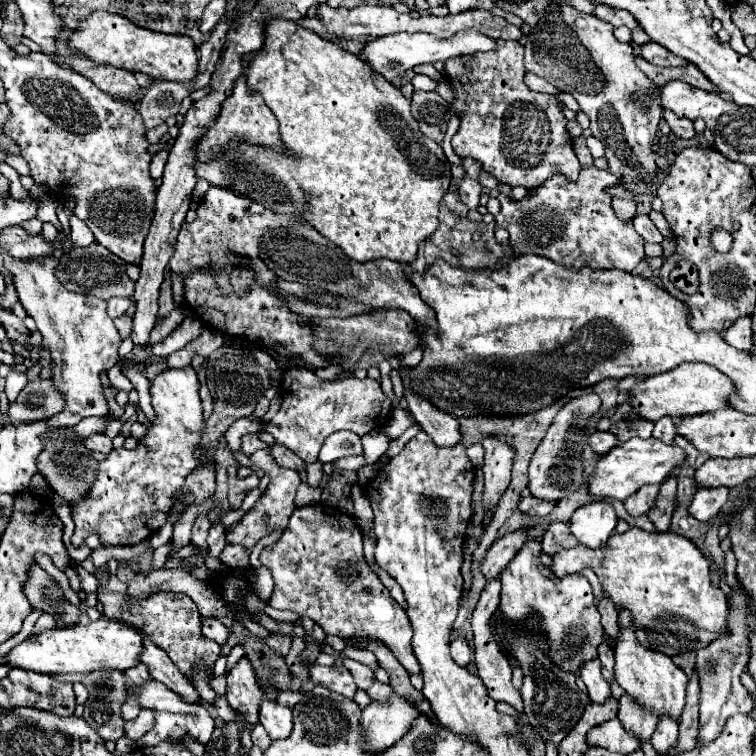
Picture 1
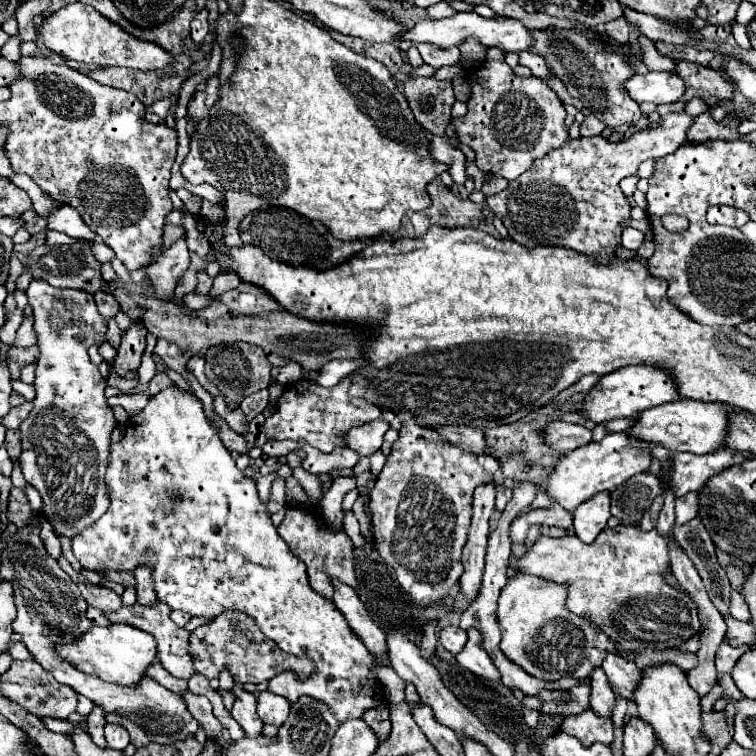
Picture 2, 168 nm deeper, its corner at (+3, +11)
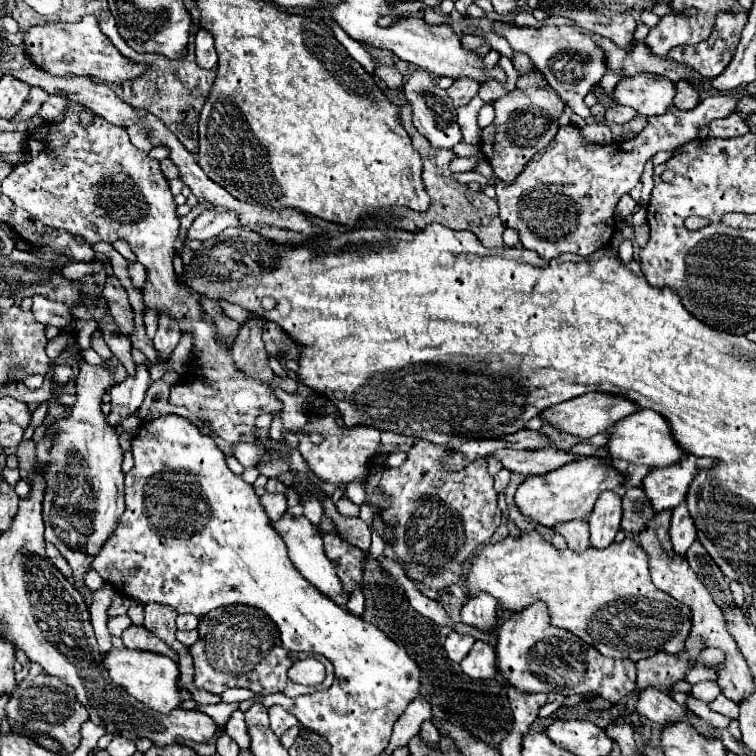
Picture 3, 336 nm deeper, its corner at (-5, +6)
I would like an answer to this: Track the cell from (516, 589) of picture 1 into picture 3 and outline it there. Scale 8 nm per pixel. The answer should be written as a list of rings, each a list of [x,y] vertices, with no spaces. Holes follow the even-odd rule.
[[[537,600],[509,618],[497,630],[497,668],[503,678],[517,690],[553,692],[561,696],[597,694],[617,704],[635,690],[635,664],[631,660],[605,658],[593,646],[583,642],[569,630],[551,626],[547,604]]]

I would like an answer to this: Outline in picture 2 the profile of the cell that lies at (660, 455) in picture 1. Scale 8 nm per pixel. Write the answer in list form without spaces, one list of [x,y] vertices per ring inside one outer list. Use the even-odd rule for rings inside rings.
[[[607,433],[601,441],[591,441],[567,455],[563,455],[551,475],[545,481],[545,493],[549,499],[557,501],[565,511],[575,511],[577,505],[591,499],[601,491],[613,491],[629,477],[643,473],[651,463],[651,451],[635,447],[635,441],[627,433]]]

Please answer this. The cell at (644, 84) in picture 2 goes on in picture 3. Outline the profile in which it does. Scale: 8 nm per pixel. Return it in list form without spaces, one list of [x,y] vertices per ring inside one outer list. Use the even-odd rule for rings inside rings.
[[[637,74],[625,78],[613,90],[613,96],[619,104],[631,106],[645,116],[665,114],[667,108],[673,106],[675,94],[677,88],[669,78],[653,74]]]

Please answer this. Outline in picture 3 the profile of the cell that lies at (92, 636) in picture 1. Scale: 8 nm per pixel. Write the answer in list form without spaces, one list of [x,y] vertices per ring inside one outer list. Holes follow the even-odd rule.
[[[123,646],[123,648],[111,648],[105,654],[103,664],[105,664],[111,680],[117,686],[121,686],[123,690],[127,690],[133,698],[143,702],[145,706],[149,706],[157,712],[169,714],[169,710],[173,710],[181,704],[181,698],[177,694],[177,690],[179,690],[179,684],[177,684],[179,666],[169,656],[149,652],[149,650],[131,650],[131,648]]]

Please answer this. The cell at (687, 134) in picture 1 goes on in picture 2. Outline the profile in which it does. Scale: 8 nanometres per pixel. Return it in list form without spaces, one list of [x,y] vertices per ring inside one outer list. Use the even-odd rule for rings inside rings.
[[[709,111],[699,115],[693,127],[687,133],[689,141],[707,141],[707,139],[737,139],[739,133],[735,127],[725,127],[717,123]]]

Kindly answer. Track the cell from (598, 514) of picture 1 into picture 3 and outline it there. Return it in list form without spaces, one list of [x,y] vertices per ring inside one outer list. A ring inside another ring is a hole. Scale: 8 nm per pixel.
[[[609,490],[601,494],[587,522],[593,548],[607,548],[609,544],[613,544],[621,522],[621,496]]]

